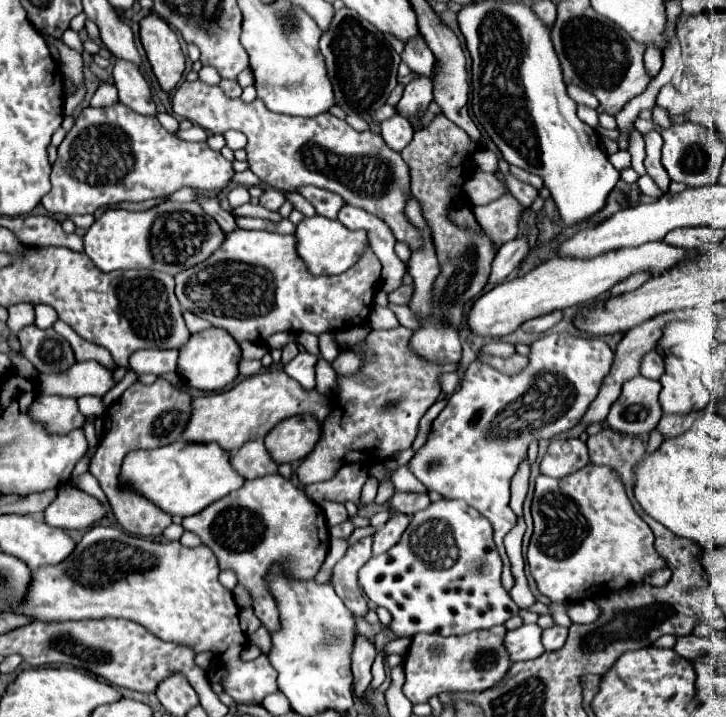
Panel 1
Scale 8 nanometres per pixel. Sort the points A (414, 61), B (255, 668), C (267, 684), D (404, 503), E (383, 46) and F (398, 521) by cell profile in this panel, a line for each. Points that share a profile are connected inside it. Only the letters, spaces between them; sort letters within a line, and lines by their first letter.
A
B C
D
E
F

